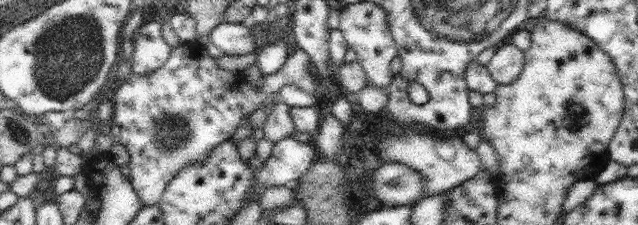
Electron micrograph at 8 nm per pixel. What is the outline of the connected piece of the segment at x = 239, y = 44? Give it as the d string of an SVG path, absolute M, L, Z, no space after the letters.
M225 20L222 21L212 32L210 33L209 40L211 43L213 43L217 48L220 48L225 55L246 55L250 52L253 52L257 50L257 47L255 46L255 40L254 32L248 26L243 25L242 23L229 23Z

